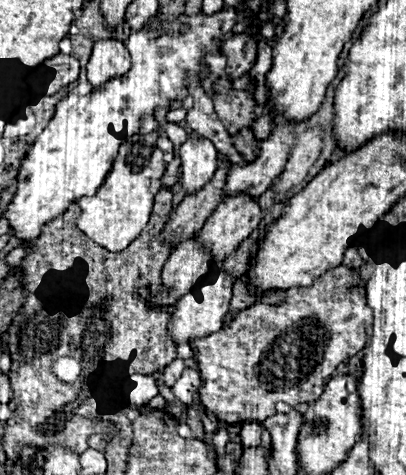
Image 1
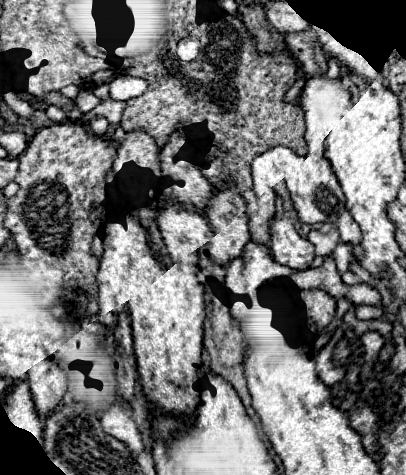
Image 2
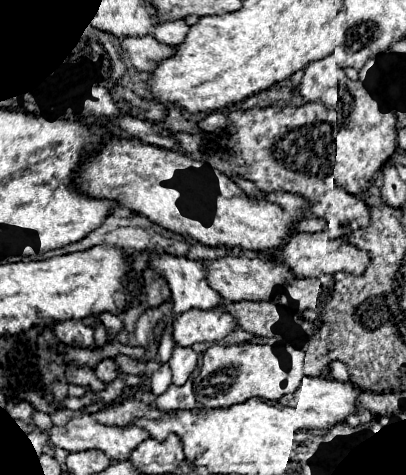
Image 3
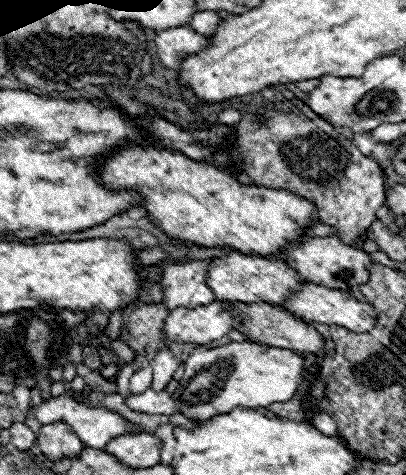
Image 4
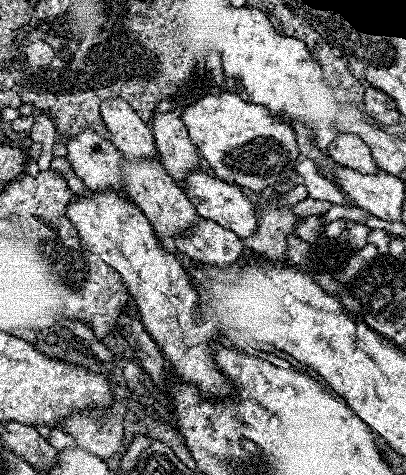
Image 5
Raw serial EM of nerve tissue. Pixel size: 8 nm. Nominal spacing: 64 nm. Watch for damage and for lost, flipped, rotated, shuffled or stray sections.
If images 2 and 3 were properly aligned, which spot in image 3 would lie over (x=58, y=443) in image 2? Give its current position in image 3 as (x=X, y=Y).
(x=93, y=41)

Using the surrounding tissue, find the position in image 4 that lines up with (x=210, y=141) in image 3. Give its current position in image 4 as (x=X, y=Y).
(x=217, y=137)

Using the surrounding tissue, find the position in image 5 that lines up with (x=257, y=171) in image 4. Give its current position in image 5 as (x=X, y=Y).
(x=115, y=294)

